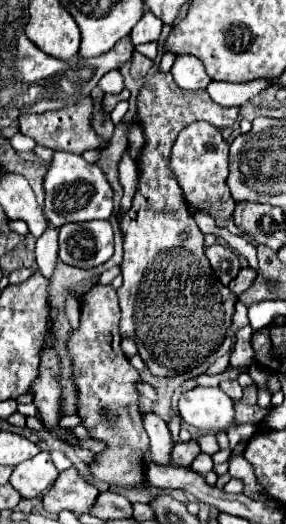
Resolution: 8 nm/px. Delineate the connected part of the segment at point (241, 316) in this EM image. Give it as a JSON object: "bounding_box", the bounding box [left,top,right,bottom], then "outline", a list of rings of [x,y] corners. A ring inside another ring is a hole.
{"bounding_box":[227,300,249,355],"outline":[[[240,300],[236,302],[236,312],[234,312],[232,325],[230,326],[227,335],[231,338],[232,346],[230,349],[230,355],[234,352],[234,344],[236,342],[235,332],[238,328],[243,328],[249,324],[248,320],[248,308],[244,304],[240,304]]]}

